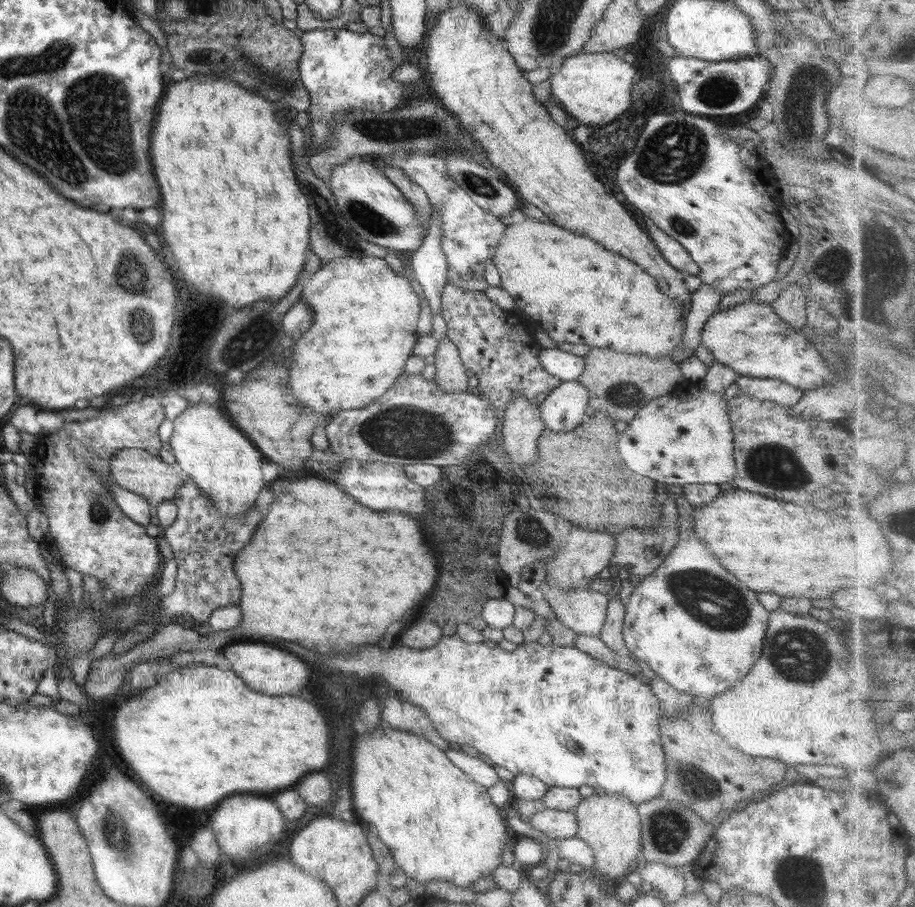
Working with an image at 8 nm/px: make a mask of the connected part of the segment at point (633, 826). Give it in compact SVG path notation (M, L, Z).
M604 791L604 794L594 793L584 797L572 812L578 822L577 837L584 840L594 851L596 862L590 872L608 879L630 874L638 863L636 856L642 848L641 818L637 805L627 796Z

